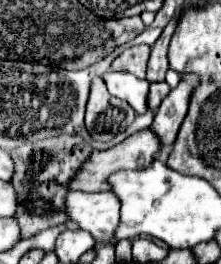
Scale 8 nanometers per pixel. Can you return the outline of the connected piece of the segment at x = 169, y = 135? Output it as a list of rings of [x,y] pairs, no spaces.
[[[184,74],[180,78],[180,84],[162,100],[160,108],[156,110],[152,130],[158,134],[158,138],[162,138],[162,146],[168,146],[176,140],[176,134],[180,130],[184,114],[188,112],[188,102],[196,90],[196,84],[200,84],[200,76]]]

